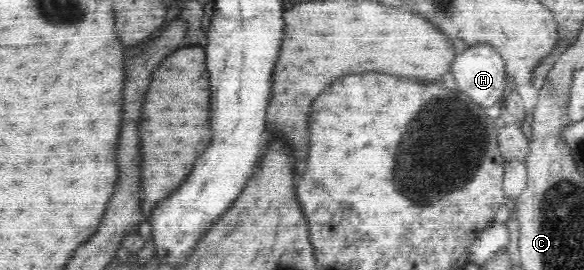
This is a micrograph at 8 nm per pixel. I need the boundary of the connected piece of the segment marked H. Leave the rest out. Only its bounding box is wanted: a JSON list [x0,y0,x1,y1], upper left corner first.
[451,43,508,109]

